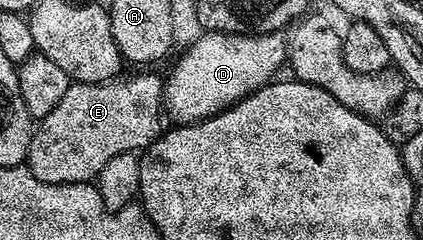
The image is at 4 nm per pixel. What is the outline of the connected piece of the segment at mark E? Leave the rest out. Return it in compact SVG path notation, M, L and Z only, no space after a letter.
M160 73L130 74L127 78L126 76L127 74L121 80L107 82L70 84L60 104L39 121L31 135L26 164L38 180L50 186L93 183L104 168L104 164L112 160L112 156L141 152L164 133L163 75Z

